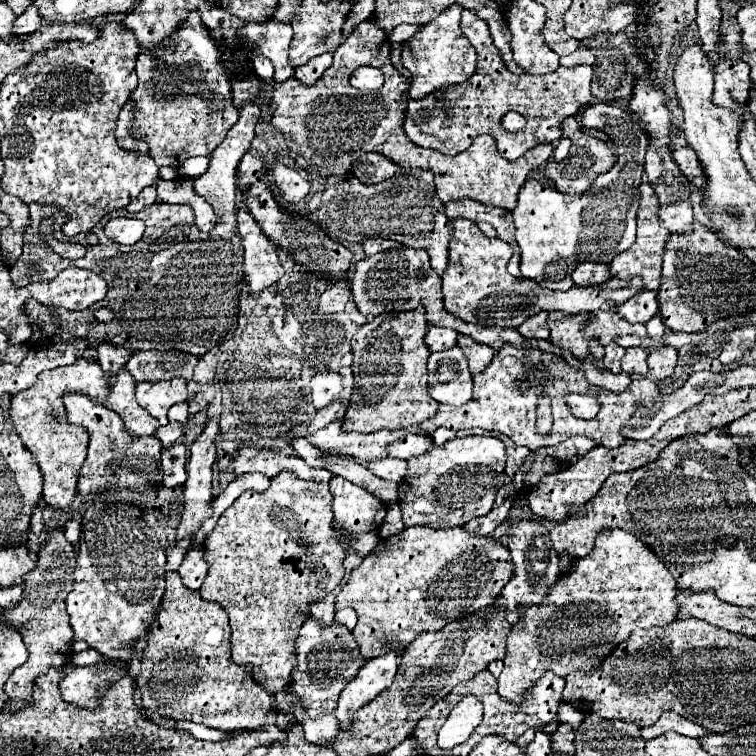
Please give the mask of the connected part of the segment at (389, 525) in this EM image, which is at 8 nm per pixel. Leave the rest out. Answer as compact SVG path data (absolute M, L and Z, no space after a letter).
M390 504L388 506L388 514L384 520L384 526L380 526L380 536L388 538L394 536L396 532L402 532L404 524L402 524L402 512L400 512L400 504Z

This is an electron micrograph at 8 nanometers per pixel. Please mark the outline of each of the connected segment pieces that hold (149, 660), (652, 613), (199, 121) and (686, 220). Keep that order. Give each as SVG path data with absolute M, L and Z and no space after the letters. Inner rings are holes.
M178 572L166 574L166 592L158 608L158 616L146 636L146 648L140 654L142 670L136 676L136 686L142 692L142 706L158 712L160 716L170 716L174 720L190 720L218 730L256 730L266 724L266 716L276 712L276 696L266 692L266 688L254 680L252 668L232 662L230 658L230 624L228 616L210 600L200 598L198 590L190 590L180 582Z
M618 528L602 530L594 550L552 586L544 604L520 610L520 620L508 638L498 694L518 704L520 694L532 688L546 670L562 678L574 670L592 670L632 630L670 624L678 612L676 594L676 580L646 544Z
M194 10L188 12L188 18L178 24L178 30L164 44L158 44L156 50L146 48L140 52L136 74L138 86L130 94L130 100L136 102L132 136L148 142L148 154L158 166L180 168L186 158L212 154L238 122L230 80L224 64L220 64L220 46Z
M684 200L684 202L670 204L670 206L662 206L658 212L658 218L660 218L660 224L668 232L684 232L694 224L692 204Z

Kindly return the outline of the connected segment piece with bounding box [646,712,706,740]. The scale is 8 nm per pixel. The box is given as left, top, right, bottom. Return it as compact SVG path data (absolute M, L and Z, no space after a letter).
M664 712L664 714L656 720L656 724L652 724L652 726L646 728L646 740L656 738L656 736L668 732L668 730L674 730L674 732L678 732L678 734L692 736L692 738L700 738L700 736L706 734L706 730L704 730L702 726L692 724L690 720L684 720L684 718L678 716L676 712Z

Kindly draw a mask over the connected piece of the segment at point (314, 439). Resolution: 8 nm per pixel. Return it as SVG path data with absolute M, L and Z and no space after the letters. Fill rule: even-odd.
M342 420L330 422L328 426L320 428L308 440L318 446L322 452L332 452L336 456L348 456L360 464L368 464L372 460L388 458L388 444L402 438L406 434L418 434L418 426L400 430L379 430L374 434L358 434L358 432L344 432Z

